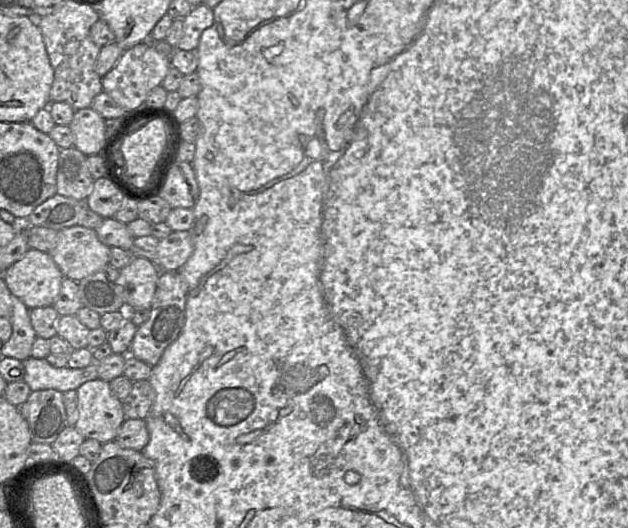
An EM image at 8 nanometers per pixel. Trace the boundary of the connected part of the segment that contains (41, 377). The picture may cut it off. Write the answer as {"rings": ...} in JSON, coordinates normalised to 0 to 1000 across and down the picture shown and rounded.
{"rings":[[[46,676],[37,689],[37,720],[49,741],[88,737],[102,744],[158,716],[154,686],[150,684],[134,697],[84,695],[72,678]]]}

